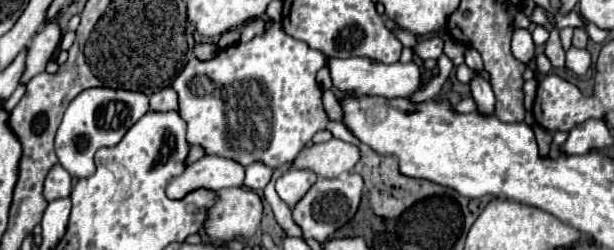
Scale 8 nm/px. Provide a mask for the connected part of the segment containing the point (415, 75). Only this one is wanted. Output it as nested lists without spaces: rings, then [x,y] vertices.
[[[350,57],[350,59],[328,59],[330,75],[334,87],[350,95],[382,95],[382,97],[410,97],[420,89],[420,67],[410,63],[378,63],[366,57]]]

